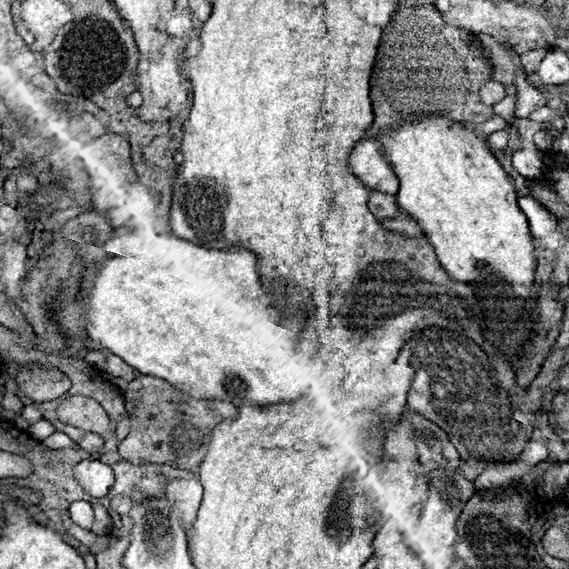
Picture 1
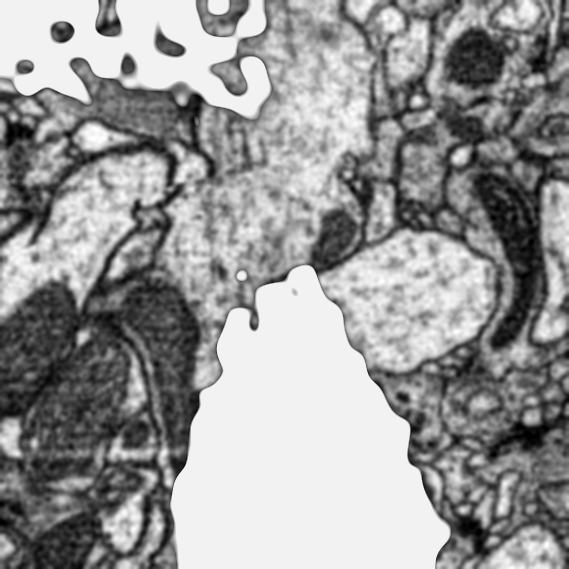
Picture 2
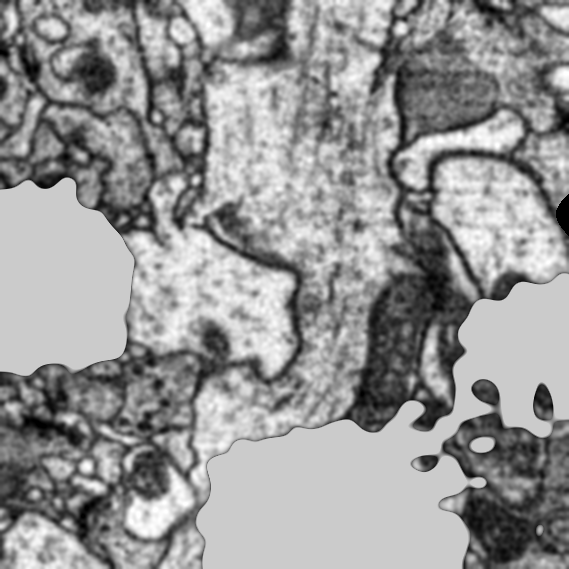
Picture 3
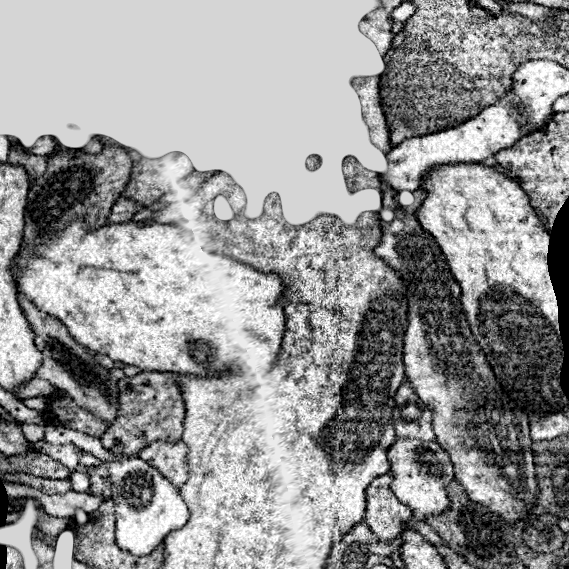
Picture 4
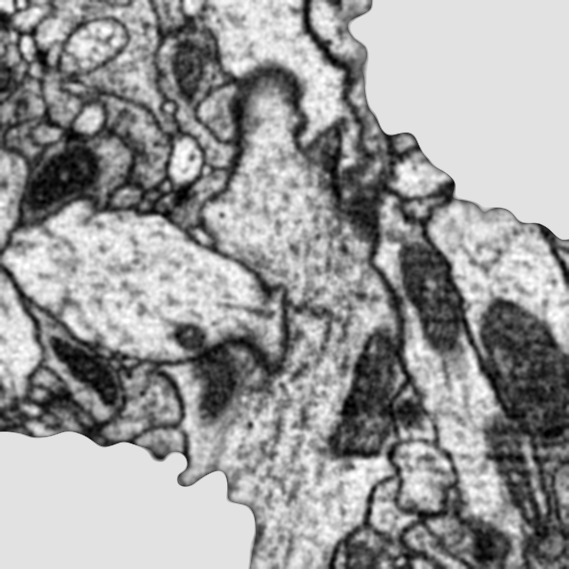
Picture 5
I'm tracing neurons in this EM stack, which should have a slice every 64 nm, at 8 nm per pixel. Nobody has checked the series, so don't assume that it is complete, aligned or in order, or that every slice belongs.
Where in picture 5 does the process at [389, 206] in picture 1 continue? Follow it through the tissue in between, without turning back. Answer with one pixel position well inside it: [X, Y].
[419, 209]

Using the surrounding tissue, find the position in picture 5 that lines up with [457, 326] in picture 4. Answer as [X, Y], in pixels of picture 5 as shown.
[460, 335]

